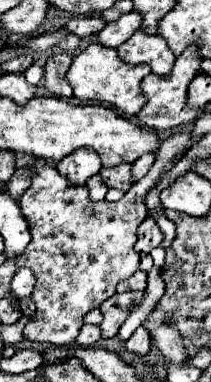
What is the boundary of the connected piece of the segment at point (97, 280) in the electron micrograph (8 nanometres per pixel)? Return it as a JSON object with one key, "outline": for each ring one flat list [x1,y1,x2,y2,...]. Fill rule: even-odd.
{"outline":[[175,133,173,137,169,137,157,151,157,161,149,169,149,173,137,183,133,183,133,187,117,203,91,201,85,185,71,185,63,175,59,175,57,167,49,165,47,161,33,161,27,165,31,169,31,185,19,197,19,207,23,211,25,221,29,223,31,243,27,245,25,253,17,257,19,267,29,267,37,279,35,291,31,295,31,299,37,303,37,313,23,329,27,341,53,343,53,345,73,343,75,337,79,335,79,329,83,327,83,317,91,309,97,309,105,299,109,299,115,293,119,281,131,277,139,269,139,255,135,253,133,245,137,241,137,227,149,215,147,207,143,205,145,195,153,189,153,185,157,183,159,175,163,173,165,165,173,159,173,155,181,153,187,147,187,143,189,143,189,133]]}

